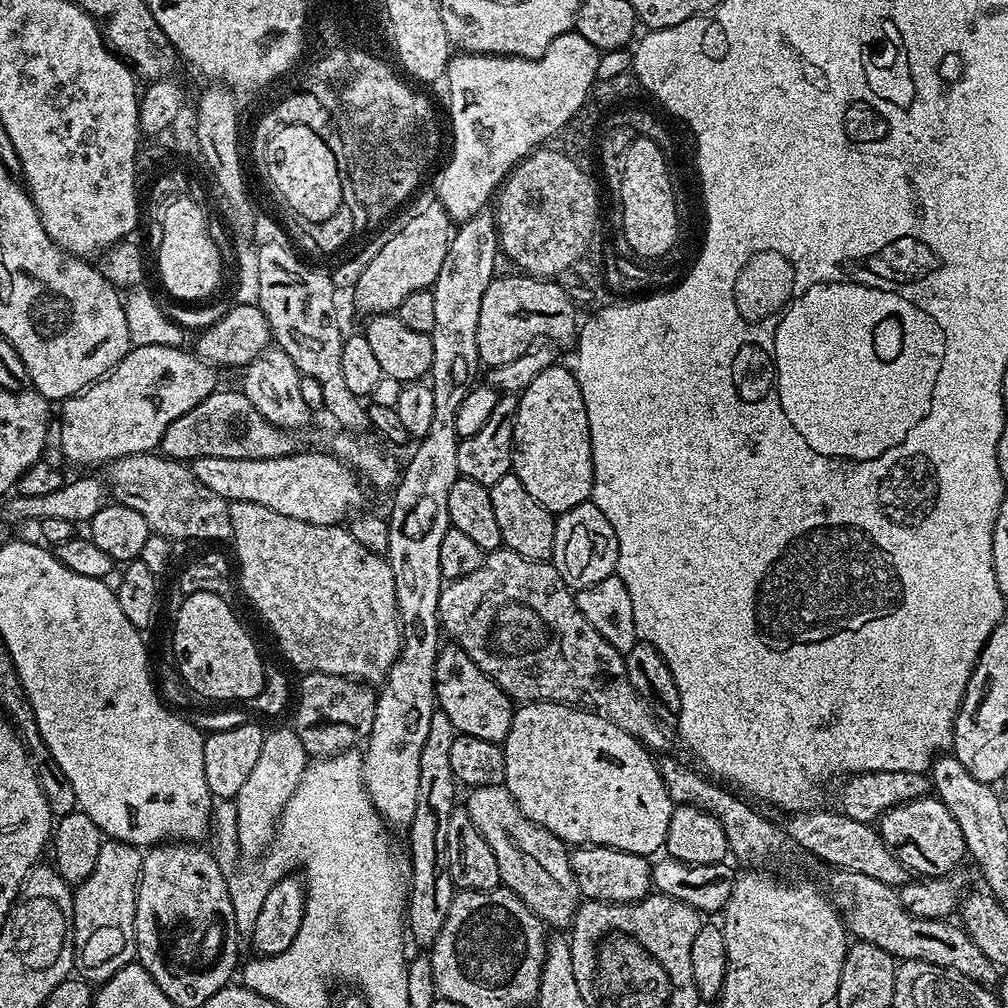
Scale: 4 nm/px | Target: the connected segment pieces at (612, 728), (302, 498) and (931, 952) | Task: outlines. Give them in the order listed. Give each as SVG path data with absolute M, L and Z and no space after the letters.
M537 700L535 702L524 702L512 713L510 730L506 734L503 745L504 749L504 783L503 788L511 794L518 810L530 822L550 830L568 846L583 846L586 844L597 844L607 848L617 848L623 852L633 852L639 856L651 857L652 852L659 853L666 842L666 830L670 830L670 814L674 807L670 794L666 790L666 782L662 782L662 774L653 753L645 748L640 741L636 740L629 732L622 730L614 722L610 722L597 712L585 710L571 704L556 704L553 700Z
M295 452L282 458L244 459L207 457L191 463L191 470L207 489L214 491L226 501L258 502L275 513L283 514L298 521L310 522L311 525L337 525L347 516L363 507L364 494L357 473L343 460L325 452Z
M839 870L831 874L833 876L828 880L829 886L832 887L830 899L836 905L840 917L844 919L844 927L855 939L882 946L882 950L886 950L900 962L921 960L927 964L954 970L985 986L997 983L996 965L990 962L990 958L986 958L986 954L982 954L982 950L978 950L978 946L974 946L974 942L959 923L951 919L931 920L912 915L900 901L899 891L891 884L878 882L878 878Z

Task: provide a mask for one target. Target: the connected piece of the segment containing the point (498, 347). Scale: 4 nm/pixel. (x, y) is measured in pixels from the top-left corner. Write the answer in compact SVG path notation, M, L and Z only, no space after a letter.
M497 275L490 286L486 286L486 294L482 294L482 311L478 314L478 354L481 365L488 368L502 366L502 362L514 362L518 354L526 354L531 344L543 340L556 346L571 345L578 332L577 309L559 285L549 279L536 279L533 275L518 275L520 276Z

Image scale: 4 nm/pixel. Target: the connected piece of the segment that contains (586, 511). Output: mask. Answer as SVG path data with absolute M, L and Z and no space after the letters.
M585 502L574 506L569 512L562 512L556 516L554 550L550 562L569 588L579 590L586 586L594 586L602 582L602 578L613 575L619 549L616 525L608 521L608 516L602 514L602 510L598 510L596 504Z

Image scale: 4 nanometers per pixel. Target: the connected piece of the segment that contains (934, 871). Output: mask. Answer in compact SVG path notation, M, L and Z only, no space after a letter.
M932 794L892 808L880 817L878 831L898 862L902 862L909 873L924 878L955 873L959 869L956 867L966 860L968 847L962 838L958 822L954 822L954 814L950 814L942 801Z

